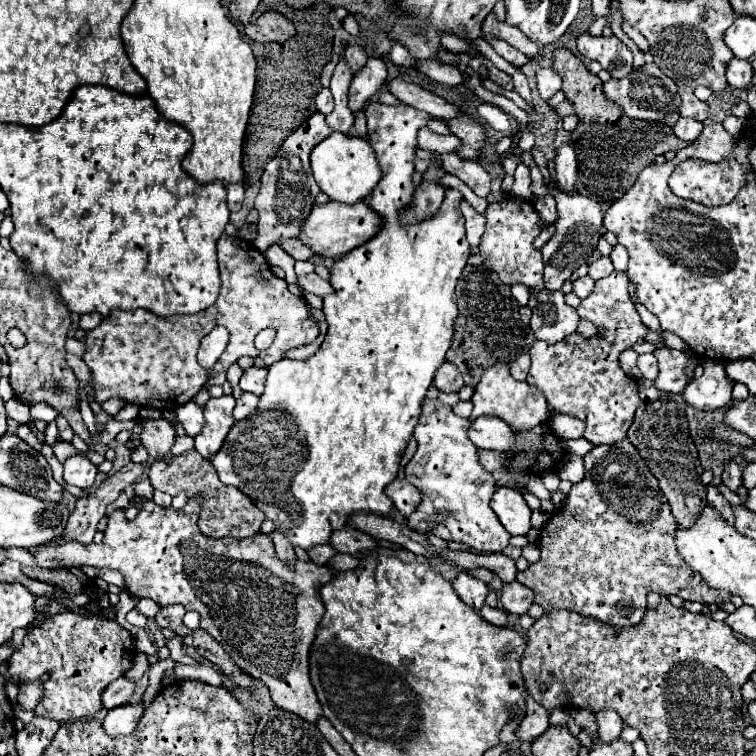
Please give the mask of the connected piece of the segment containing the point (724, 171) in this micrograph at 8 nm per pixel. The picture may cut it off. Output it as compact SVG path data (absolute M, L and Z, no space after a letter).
M746 124L746 132L742 136L738 136L738 146L744 148L744 156L734 156L734 158L728 158L720 164L712 164L712 162L704 162L704 160L696 160L696 158L690 158L682 164L678 164L670 176L670 190L676 194L676 196L682 196L682 198L688 198L688 200L694 200L694 202L700 202L700 204L706 204L706 206L720 206L720 204L728 204L734 200L734 196L738 194L738 190L742 188L742 184L746 182L746 174L750 172L750 162L746 158L746 154L750 152L754 144L754 126L752 124Z

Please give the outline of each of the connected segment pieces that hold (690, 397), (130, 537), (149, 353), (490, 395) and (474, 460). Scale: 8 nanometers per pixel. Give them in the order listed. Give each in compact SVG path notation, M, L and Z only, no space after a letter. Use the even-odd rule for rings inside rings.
M704 360L704 374L692 378L682 390L682 398L696 410L716 410L732 400L732 380L728 378L724 364L718 360Z
M192 496L182 510L164 508L146 498L134 498L134 504L138 516L132 522L124 518L122 508L108 516L100 544L84 546L70 540L62 546L30 548L30 552L42 568L62 564L118 570L124 574L124 590L132 596L152 598L160 606L184 604L186 610L200 612L200 628L222 644L240 670L268 686L278 708L314 724L322 708L310 682L310 646L324 614L320 588L338 570L300 560L288 566L276 558L270 536L260 532L244 540L206 538L198 528L202 496Z
M222 234L218 240L218 264L222 290L210 308L166 318L152 316L152 312L146 310L114 310L100 326L86 334L86 354L82 358L94 374L96 402L104 404L108 398L120 398L158 410L176 410L190 402L210 376L210 370L198 364L196 352L200 340L214 326L226 326L230 330L228 348L214 364L214 372L226 372L240 356L260 356L266 366L270 366L282 360L288 350L306 346L320 336L308 302L292 294L286 280L272 274L266 258L250 242ZM264 328L274 328L276 338L268 350L258 350L254 336Z
M496 364L494 368L488 368L476 390L472 396L472 420L480 418L480 416L496 416L502 418L506 424L510 424L510 428L514 428L516 432L524 432L524 430L532 430L540 424L544 424L550 416L550 408L546 398L542 396L542 392L538 392L534 386L530 386L528 382L518 382L510 376L510 370L506 364Z
M424 400L422 414L414 428L418 450L406 464L406 480L422 492L422 504L408 518L408 526L420 534L436 534L444 540L458 540L478 552L502 552L510 534L490 508L496 480L484 470L478 448L468 438L470 420L458 418L440 400Z

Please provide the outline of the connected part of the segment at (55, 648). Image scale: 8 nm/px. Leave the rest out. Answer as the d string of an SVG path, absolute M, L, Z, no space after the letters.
M60 612L24 638L22 648L10 656L8 668L10 676L16 676L24 684L36 682L44 672L50 672L52 676L46 682L40 704L34 708L34 716L68 722L72 718L86 718L88 714L94 718L94 714L102 710L102 692L112 680L124 676L132 668L134 656L132 634L116 620Z

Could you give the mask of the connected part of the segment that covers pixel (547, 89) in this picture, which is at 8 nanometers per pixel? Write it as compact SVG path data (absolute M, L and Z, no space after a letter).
M542 68L542 70L538 70L536 80L538 80L540 96L542 96L544 100L548 100L552 94L556 94L556 92L560 90L560 86L562 86L560 76L558 76L552 68Z

